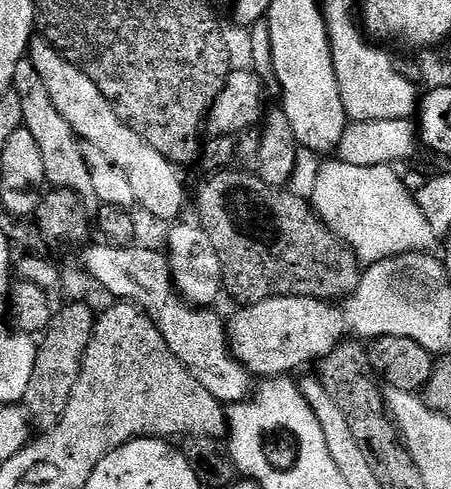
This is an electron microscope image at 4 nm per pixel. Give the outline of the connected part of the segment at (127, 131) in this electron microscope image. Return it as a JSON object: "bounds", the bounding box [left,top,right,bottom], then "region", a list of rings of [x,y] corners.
{"bounds":[29,39,187,223],"region":[[[42,39],[32,40],[29,46],[29,59],[33,63],[37,75],[41,75],[41,83],[49,91],[49,99],[57,106],[57,112],[65,118],[65,123],[73,127],[80,142],[97,147],[101,155],[110,159],[118,169],[129,178],[133,187],[136,206],[144,209],[151,217],[159,221],[175,223],[180,220],[183,213],[183,204],[187,201],[187,195],[183,191],[183,181],[179,178],[180,170],[172,161],[165,159],[157,147],[149,147],[133,127],[121,123],[117,119],[117,111],[97,91],[97,83],[85,75],[69,59],[61,56],[51,44]]]}

